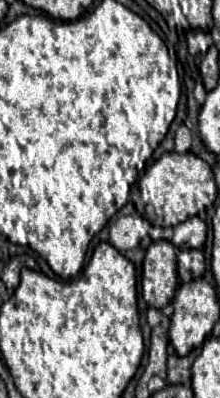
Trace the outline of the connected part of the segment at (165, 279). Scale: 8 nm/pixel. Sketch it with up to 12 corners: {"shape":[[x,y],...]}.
{"shape":[[168,240],[144,256],[142,296],[164,308],[176,292],[176,254]]}

